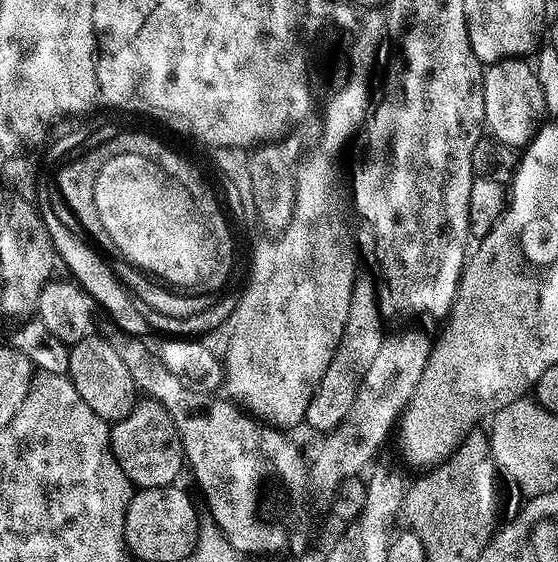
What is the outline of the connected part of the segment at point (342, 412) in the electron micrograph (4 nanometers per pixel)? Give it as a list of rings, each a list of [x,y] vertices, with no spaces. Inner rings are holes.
[[[360,278],[352,285],[344,333],[334,350],[334,358],[330,358],[330,366],[326,366],[326,374],[322,374],[309,405],[306,406],[304,424],[320,432],[319,434],[333,432],[344,421],[346,414],[350,414],[350,406],[354,406],[354,398],[362,386],[362,378],[366,378],[366,370],[370,370],[374,358],[378,358],[378,350],[386,341],[380,326],[382,313],[378,305],[378,288],[369,280]]]

